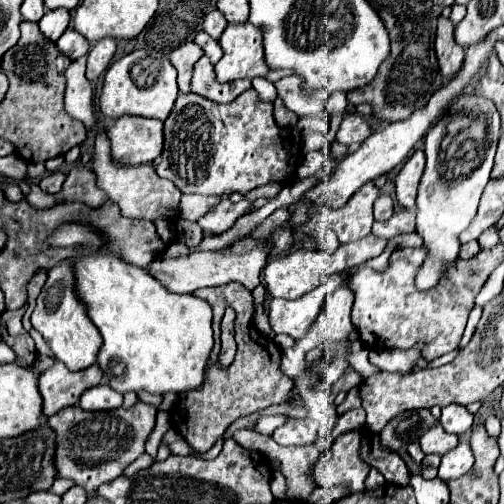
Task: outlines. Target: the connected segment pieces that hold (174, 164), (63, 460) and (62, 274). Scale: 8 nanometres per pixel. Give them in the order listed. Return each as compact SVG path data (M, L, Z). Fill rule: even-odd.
M254 88L230 104L216 104L198 94L180 94L164 122L164 152L156 172L170 178L182 194L246 194L270 182L292 182L301 155L300 145L290 135L282 138L272 116L272 102L260 100Z
M144 402L106 412L84 412L80 406L66 406L50 416L48 424L58 434L58 476L72 478L92 494L100 484L120 478L124 468L144 454L144 444L156 424L156 412L154 406Z
M64 260L58 266L54 266L54 270L48 270L48 280L32 312L32 326L42 334L46 344L52 348L56 360L66 364L68 370L78 372L96 362L98 350L102 346L102 336L98 334L98 328L90 322L84 306L76 302L72 286L74 286L74 274L70 260Z

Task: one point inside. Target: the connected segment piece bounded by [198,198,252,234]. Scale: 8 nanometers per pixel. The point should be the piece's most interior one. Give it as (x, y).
(224, 215)

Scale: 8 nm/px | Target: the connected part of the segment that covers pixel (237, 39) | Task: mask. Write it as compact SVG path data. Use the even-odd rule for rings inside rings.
M228 24L222 38L218 40L222 46L222 58L216 64L218 82L232 82L240 78L268 78L272 82L290 76L292 70L272 70L264 62L262 54L262 32L256 26L244 24Z

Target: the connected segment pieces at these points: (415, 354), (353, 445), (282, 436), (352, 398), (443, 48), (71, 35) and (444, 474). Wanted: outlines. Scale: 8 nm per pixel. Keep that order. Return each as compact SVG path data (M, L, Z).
M418 346L412 350L370 350L368 360L372 366L386 372L412 372L420 358Z
M364 430L342 434L330 448L330 458L316 466L318 486L348 484L350 492L362 492L370 466L358 458L358 444L362 444Z
M310 418L304 420L286 420L280 428L274 430L272 438L280 446L304 446L312 444L318 438L318 430Z
M356 386L348 392L344 402L343 402L343 413L361 407L361 398L359 392L359 386Z
M440 16L438 18L438 32L436 32L436 56L442 76L454 76L464 62L464 50L454 42L454 24Z
M68 28L58 40L56 40L58 50L68 56L68 58L78 58L82 54L88 52L88 40L82 38L82 34L78 34L74 28Z
M468 442L458 444L454 450L450 450L446 456L442 456L442 464L438 468L438 476L442 480L452 480L452 478L460 478L462 474L466 474L474 464L474 454Z

